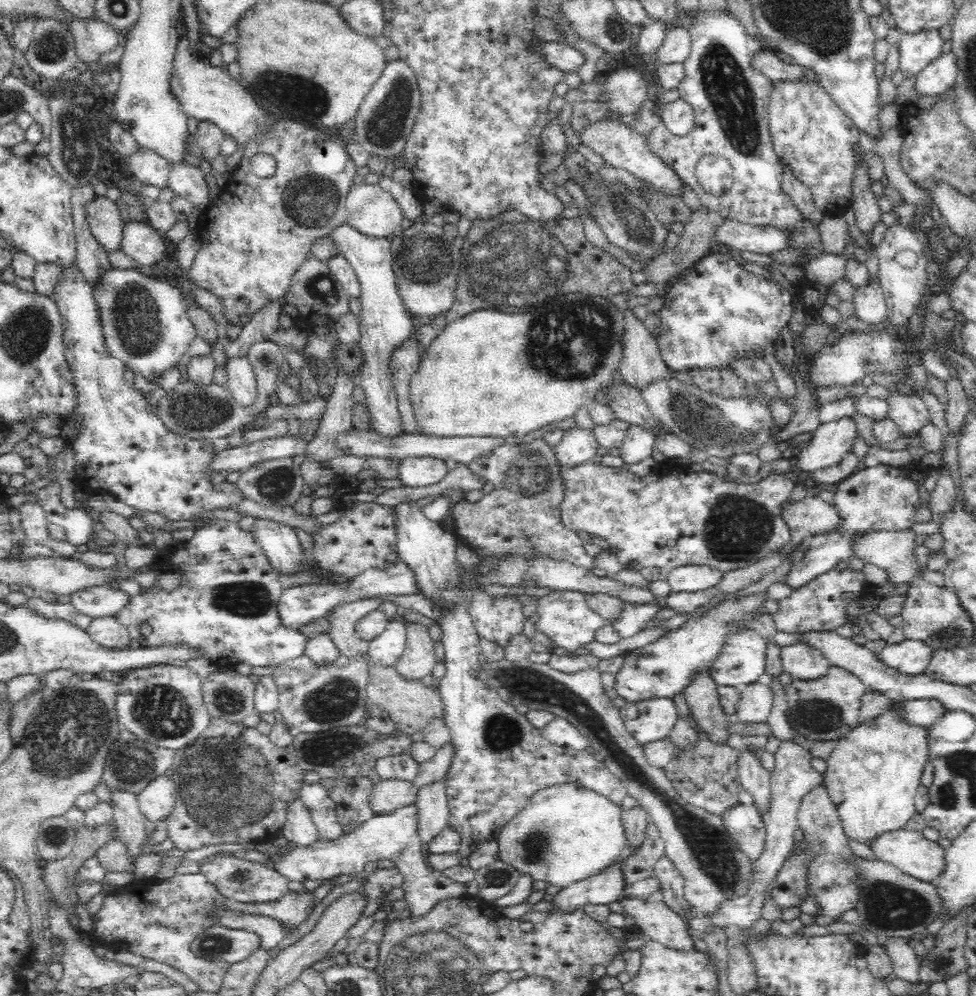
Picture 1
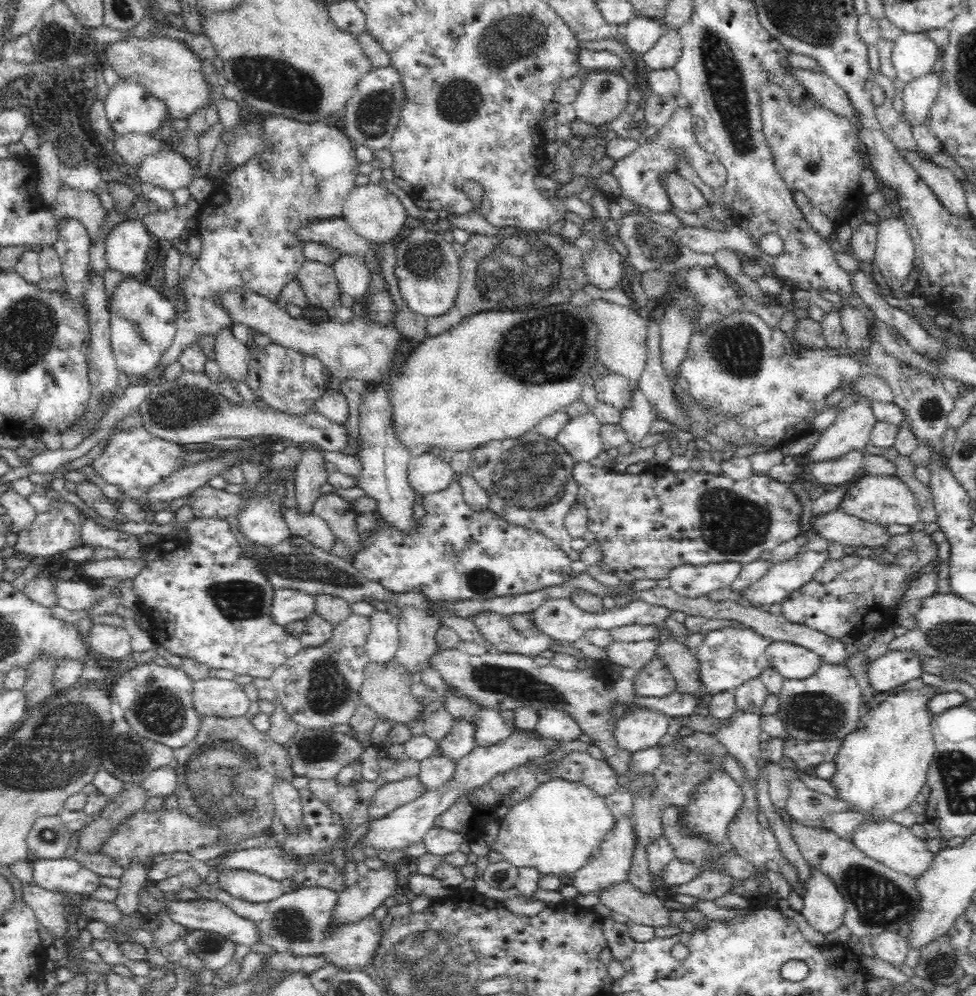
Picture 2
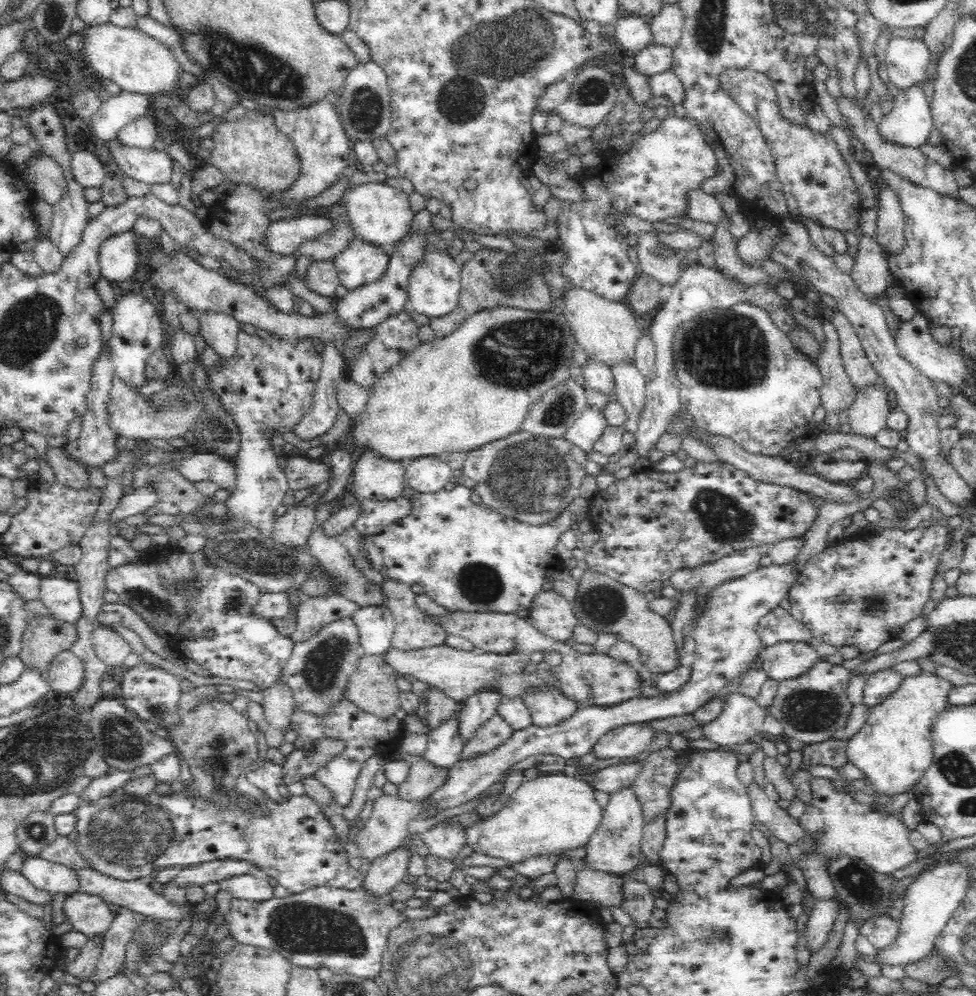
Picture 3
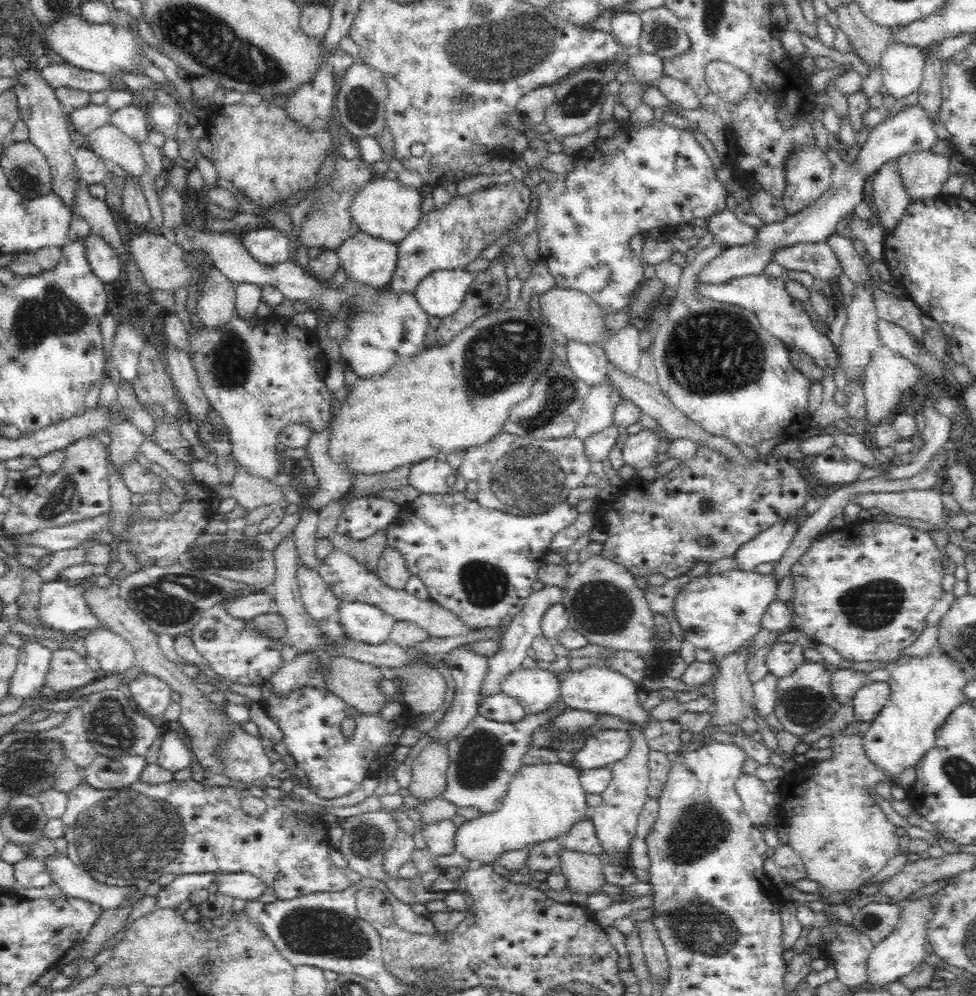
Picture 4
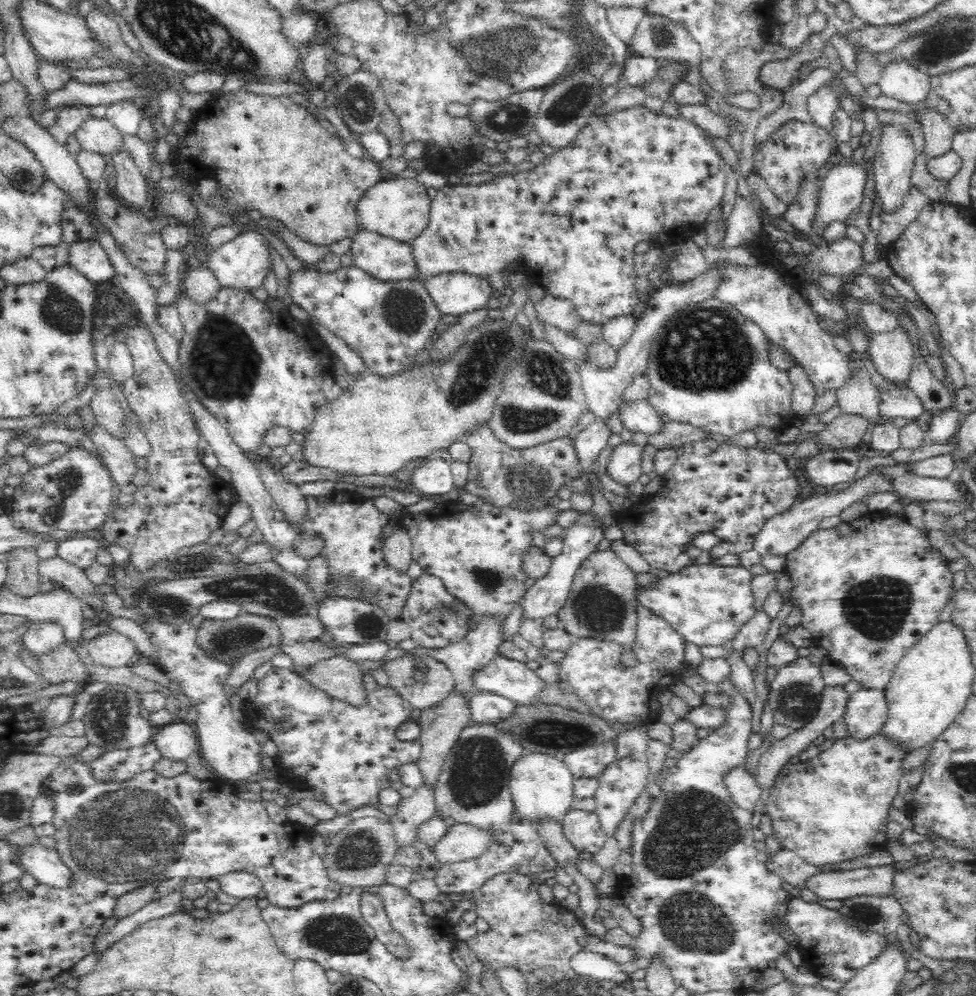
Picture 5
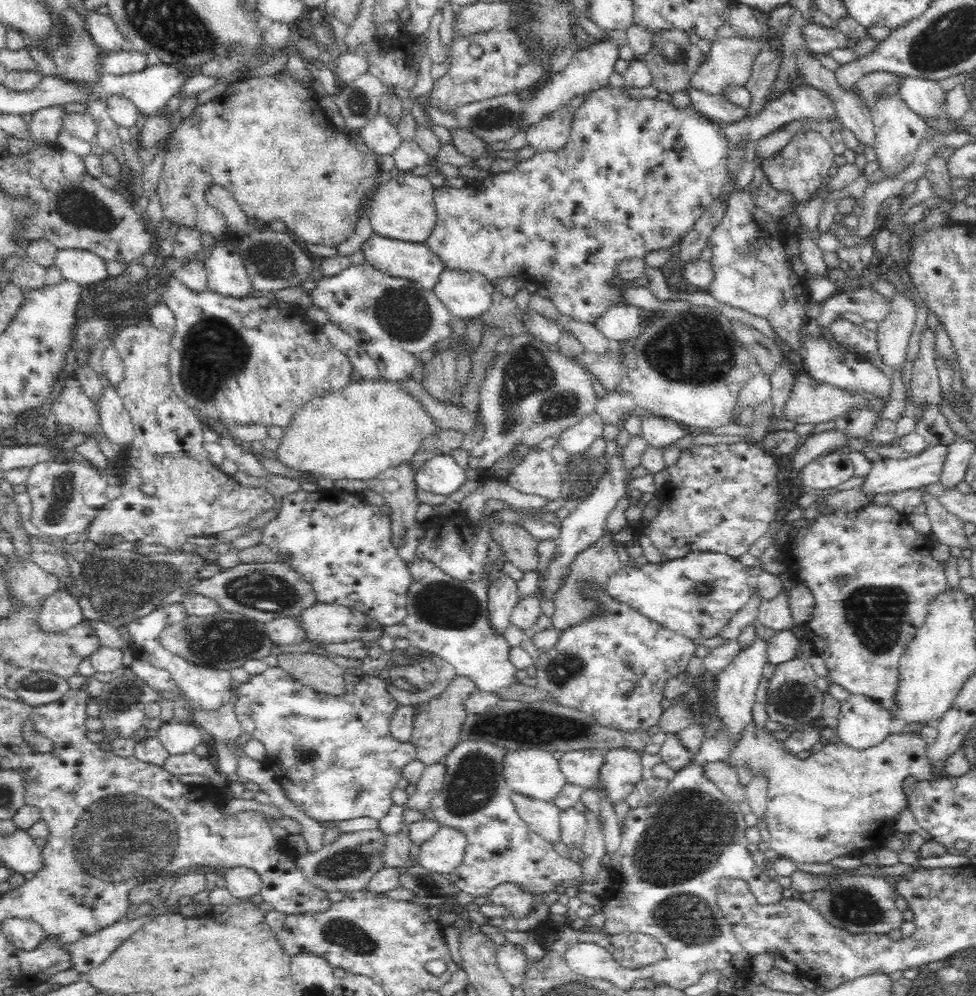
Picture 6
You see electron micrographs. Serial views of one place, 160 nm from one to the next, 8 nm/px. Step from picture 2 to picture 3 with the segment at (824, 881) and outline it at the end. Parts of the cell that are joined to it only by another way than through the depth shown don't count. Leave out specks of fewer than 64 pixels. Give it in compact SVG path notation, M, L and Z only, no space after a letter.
M815 900L804 930L805 947L810 955L823 948L840 905L839 901Z

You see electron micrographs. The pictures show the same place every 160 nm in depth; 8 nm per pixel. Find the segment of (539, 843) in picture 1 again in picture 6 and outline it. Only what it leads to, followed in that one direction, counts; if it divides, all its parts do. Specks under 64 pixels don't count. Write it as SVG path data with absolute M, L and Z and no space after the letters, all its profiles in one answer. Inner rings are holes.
M525 748L509 751L502 766L509 788L532 798L551 802L566 783L558 760L547 750ZM440 827L430 840L420 846L413 862L430 872L450 875L462 862L466 841L456 829Z

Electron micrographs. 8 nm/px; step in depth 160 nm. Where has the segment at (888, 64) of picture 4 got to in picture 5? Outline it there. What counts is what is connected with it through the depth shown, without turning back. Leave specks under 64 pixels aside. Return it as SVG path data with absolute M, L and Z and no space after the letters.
M905 62L890 64L882 69L881 94L902 102L918 104L928 98L932 91L929 74L908 66Z

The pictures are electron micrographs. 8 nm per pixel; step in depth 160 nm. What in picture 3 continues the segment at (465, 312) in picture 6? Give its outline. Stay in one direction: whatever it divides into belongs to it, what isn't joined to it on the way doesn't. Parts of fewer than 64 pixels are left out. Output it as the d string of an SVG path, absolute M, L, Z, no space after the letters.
M428 252L422 264L416 264L408 282L408 306L429 319L450 314L456 308L461 290L462 263L447 254Z

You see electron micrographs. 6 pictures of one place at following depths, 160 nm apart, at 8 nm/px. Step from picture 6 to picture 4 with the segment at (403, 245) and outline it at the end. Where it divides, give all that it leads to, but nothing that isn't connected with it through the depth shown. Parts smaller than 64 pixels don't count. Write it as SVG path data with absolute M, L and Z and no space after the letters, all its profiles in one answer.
M358 231L336 248L347 275L378 288L390 286L398 266L398 243Z

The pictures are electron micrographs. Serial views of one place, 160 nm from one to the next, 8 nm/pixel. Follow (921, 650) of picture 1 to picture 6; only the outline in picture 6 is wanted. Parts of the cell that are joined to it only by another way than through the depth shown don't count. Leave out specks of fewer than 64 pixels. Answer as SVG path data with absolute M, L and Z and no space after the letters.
M852 694L841 704L836 734L840 743L854 750L864 750L882 742L890 734L892 720L891 712L878 701Z

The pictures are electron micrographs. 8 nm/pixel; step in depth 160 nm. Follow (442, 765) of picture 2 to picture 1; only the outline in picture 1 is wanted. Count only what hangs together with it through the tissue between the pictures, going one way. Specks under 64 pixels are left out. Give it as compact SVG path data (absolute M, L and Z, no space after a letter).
M445 777L423 784L419 788L415 805L418 807L419 832L422 843L440 834L448 824L448 803Z

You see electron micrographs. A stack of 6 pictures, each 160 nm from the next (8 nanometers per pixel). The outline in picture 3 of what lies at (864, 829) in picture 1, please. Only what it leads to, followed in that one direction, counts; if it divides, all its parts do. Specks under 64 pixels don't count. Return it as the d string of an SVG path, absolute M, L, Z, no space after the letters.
M932 672L904 675L898 688L888 698L869 710L865 727L847 742L847 760L854 764L874 792L880 796L910 790L932 762L932 723L946 710L952 683Z

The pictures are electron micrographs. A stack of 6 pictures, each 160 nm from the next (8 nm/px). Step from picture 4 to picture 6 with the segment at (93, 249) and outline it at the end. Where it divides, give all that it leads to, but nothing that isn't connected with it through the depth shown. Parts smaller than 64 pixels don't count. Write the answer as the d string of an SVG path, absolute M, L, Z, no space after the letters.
M57 249L53 263L63 280L82 287L104 282L109 276L105 260L86 250Z

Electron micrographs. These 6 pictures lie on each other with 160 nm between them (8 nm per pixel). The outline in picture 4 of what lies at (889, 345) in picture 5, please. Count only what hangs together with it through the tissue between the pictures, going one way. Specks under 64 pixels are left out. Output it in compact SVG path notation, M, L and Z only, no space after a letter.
M882 346L872 352L871 362L866 368L865 382L863 383L867 400L867 424L870 429L895 414L902 397L908 394L919 380L919 372L920 369L914 363L892 348Z

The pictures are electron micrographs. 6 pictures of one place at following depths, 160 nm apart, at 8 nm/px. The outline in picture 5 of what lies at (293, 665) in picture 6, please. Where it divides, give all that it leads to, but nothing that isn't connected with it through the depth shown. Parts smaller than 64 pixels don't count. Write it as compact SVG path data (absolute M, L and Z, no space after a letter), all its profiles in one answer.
M347 657L327 658L302 667L299 675L314 688L343 700L360 705L365 701L365 675L359 662Z

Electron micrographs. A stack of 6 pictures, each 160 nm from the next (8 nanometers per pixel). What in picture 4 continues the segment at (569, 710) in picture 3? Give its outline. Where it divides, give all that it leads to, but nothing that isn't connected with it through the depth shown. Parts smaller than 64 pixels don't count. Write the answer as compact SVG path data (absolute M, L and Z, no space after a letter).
M513 668L500 682L499 691L515 698L525 710L534 714L546 710L559 695L557 676L542 668Z

